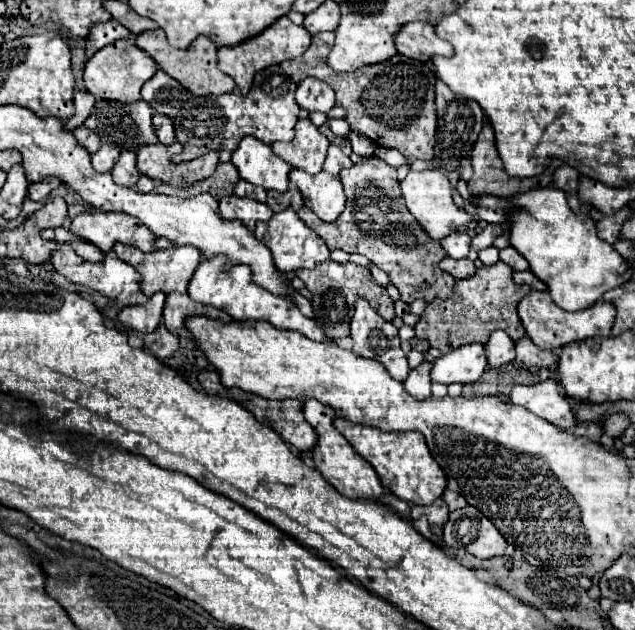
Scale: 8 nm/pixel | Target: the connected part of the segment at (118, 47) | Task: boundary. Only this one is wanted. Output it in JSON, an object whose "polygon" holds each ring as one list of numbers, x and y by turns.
{"polygon":[[119,40,115,44,105,46,93,58,87,60,83,80,85,80,87,92,91,92,95,98,131,104,131,102,141,100,141,94,139,94,141,86,149,78,153,78,155,72,157,72,157,64,153,62,151,56,141,52,131,40]]}

